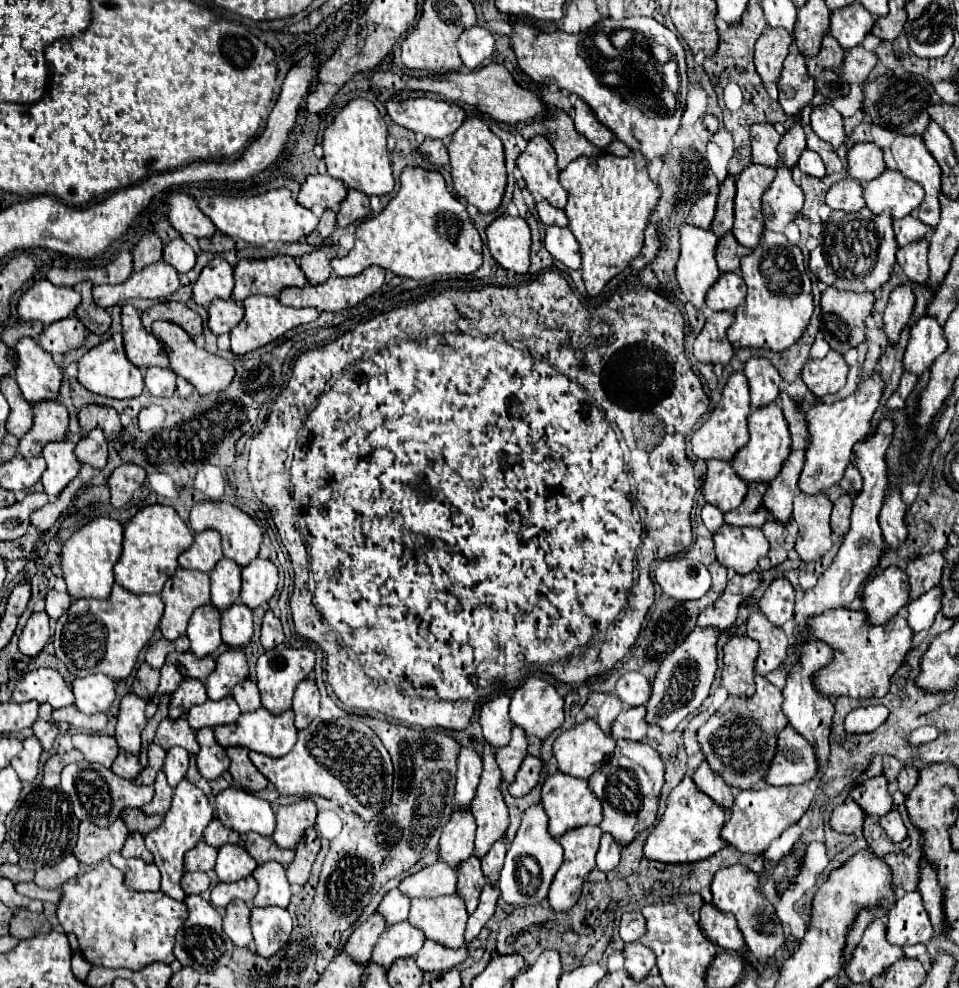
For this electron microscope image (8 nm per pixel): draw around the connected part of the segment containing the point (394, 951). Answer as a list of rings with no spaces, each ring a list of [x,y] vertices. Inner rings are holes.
[[[410,922],[390,926],[382,932],[378,946],[374,946],[372,962],[382,966],[384,970],[390,970],[396,960],[416,958],[424,940],[426,938],[422,938],[422,932],[414,926],[410,926]]]

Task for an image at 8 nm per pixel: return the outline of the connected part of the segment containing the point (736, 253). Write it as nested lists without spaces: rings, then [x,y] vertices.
[[[726,234],[726,238],[720,238],[718,242],[718,266],[722,272],[738,272],[742,252],[746,252],[744,246],[738,244],[738,240],[732,234]]]

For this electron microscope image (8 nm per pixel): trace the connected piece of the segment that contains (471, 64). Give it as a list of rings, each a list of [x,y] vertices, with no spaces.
[[[472,26],[458,40],[460,58],[462,58],[464,66],[470,70],[482,68],[484,60],[490,58],[494,54],[494,50],[496,50],[494,36],[482,26]]]

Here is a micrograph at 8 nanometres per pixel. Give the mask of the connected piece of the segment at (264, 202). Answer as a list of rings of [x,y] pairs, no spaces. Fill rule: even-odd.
[[[286,188],[270,190],[266,194],[252,196],[252,198],[236,198],[236,196],[202,198],[202,200],[198,200],[198,206],[214,222],[214,226],[220,232],[224,232],[232,238],[240,238],[244,242],[256,244],[256,246],[262,246],[268,242],[294,244],[300,238],[312,234],[314,228],[318,226],[318,218],[312,214],[312,210],[300,206],[292,198],[292,192]]]

